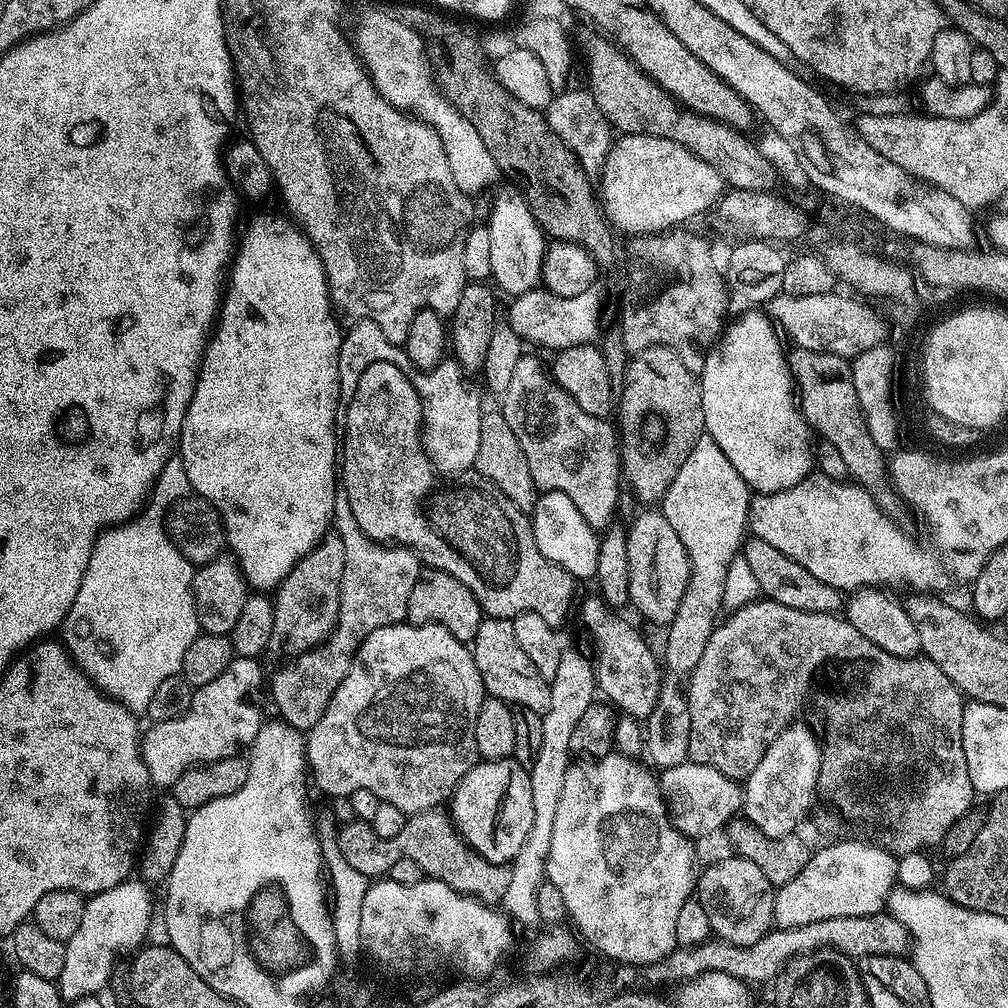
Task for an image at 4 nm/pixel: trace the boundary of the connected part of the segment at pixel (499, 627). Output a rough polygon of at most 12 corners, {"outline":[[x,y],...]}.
{"outline":[[481,619],[470,641],[489,696],[550,710],[534,670],[511,620]]}

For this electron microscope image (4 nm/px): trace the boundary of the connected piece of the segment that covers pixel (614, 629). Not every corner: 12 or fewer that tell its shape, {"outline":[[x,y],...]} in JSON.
{"outline":[[599,595],[580,612],[599,695],[644,722],[662,670],[639,630]]}

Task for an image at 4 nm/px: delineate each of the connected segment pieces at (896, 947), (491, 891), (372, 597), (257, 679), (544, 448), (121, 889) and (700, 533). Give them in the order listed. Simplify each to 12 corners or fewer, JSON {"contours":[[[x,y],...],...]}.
{"contours":[[[891,914],[773,927],[750,946],[709,938],[643,965],[644,984],[721,972],[771,985],[792,960],[825,950],[859,962],[903,957]],[[447,811],[409,815],[378,838],[341,823],[342,858],[369,878],[414,858],[425,877],[499,905],[509,865],[491,864],[459,836]],[[344,487],[340,605],[323,642],[271,673],[279,719],[307,730],[364,639],[408,615],[422,561],[362,534]],[[236,656],[190,710],[143,733],[153,785],[243,753],[264,676]],[[532,354],[502,400],[537,489],[607,529],[617,429]],[[129,878],[87,897],[64,945],[64,1002],[100,994],[149,939],[152,896]],[[700,435],[660,501],[687,548],[686,592],[723,600],[748,484]]]}

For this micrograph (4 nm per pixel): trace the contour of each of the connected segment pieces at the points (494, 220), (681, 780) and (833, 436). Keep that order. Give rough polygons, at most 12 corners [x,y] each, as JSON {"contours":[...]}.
{"contours":[[[497,190],[490,230],[495,287],[541,283],[546,237],[523,192]],[[709,764],[659,773],[672,825],[687,838],[721,831],[741,785]],[[793,347],[800,415],[853,481],[885,475],[851,363]]]}

